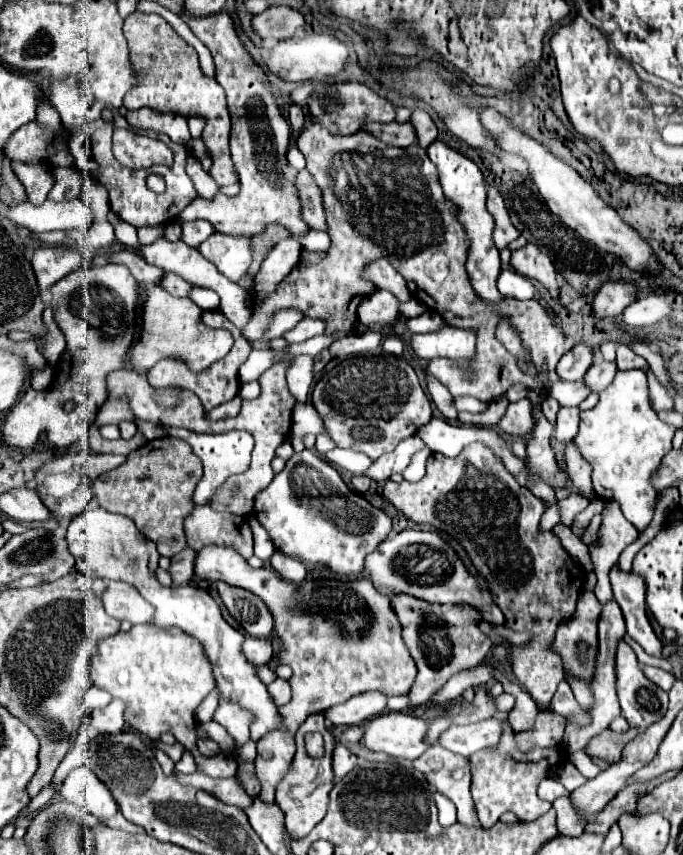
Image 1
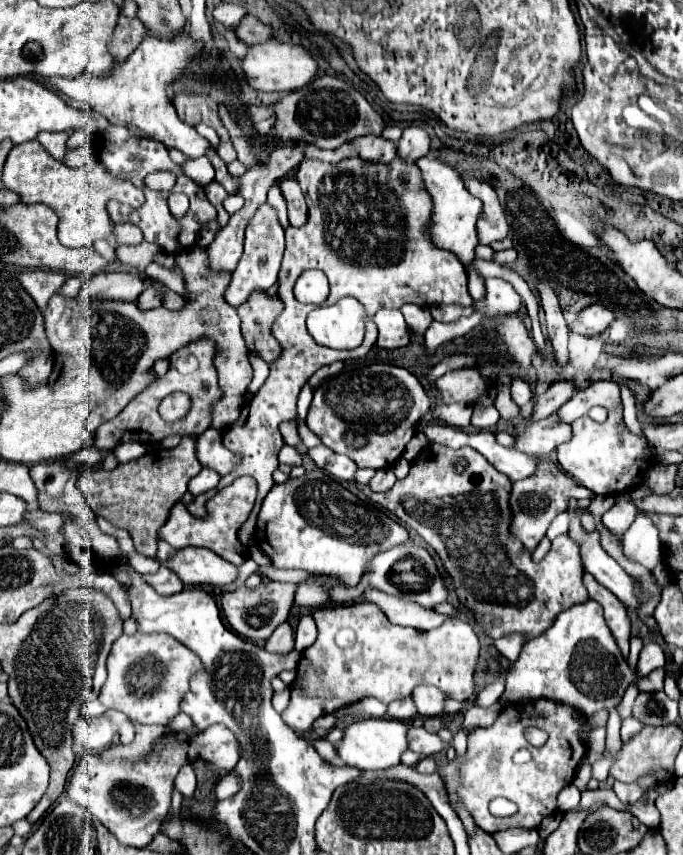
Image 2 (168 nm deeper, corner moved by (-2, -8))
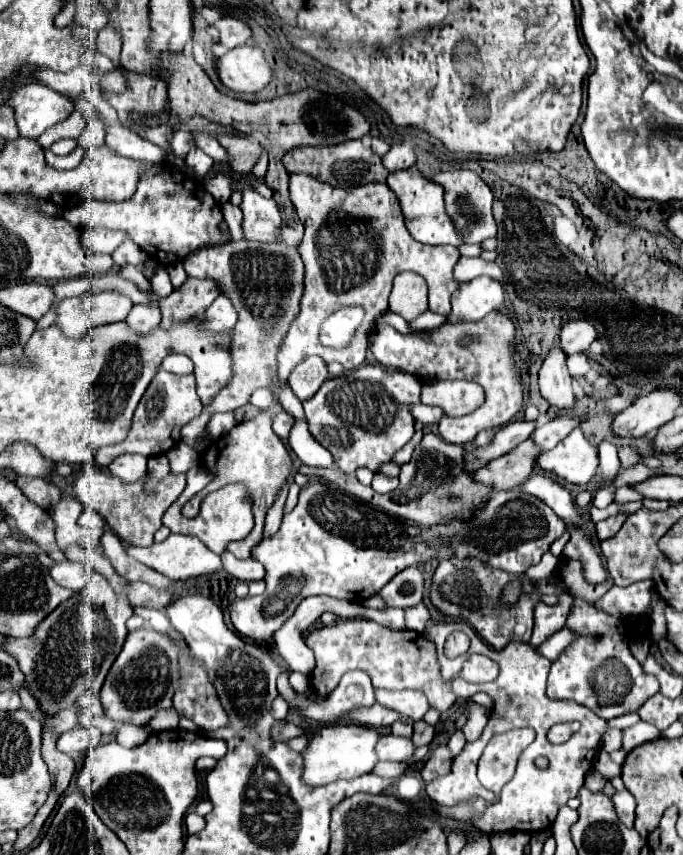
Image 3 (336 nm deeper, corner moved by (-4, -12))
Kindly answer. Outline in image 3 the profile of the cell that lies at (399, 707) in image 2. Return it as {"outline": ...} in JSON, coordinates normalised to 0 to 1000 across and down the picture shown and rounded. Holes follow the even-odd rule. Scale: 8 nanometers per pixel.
{"outline":[[[549,822],[543,827],[517,829],[517,832],[505,834],[499,841],[526,846],[526,848],[537,848],[537,850],[549,850],[549,853],[564,853],[564,850],[572,850],[584,841],[584,836],[581,836],[581,832],[570,832],[567,827]]]}

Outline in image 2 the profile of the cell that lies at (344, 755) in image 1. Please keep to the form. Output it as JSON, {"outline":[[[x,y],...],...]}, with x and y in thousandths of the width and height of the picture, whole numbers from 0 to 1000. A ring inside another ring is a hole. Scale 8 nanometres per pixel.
{"outline":[[[461,864],[458,874],[479,892],[485,892],[485,888],[490,885],[490,871],[485,871],[479,864]]]}

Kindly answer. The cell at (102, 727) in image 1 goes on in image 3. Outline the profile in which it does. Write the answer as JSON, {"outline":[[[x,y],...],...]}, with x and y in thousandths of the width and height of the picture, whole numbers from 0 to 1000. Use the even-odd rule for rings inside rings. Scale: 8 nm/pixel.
{"outline":[[[107,850],[104,855],[95,855],[83,864],[83,876],[95,883],[119,883],[127,881],[133,874],[148,869],[148,855],[142,853],[124,853],[124,850]]]}

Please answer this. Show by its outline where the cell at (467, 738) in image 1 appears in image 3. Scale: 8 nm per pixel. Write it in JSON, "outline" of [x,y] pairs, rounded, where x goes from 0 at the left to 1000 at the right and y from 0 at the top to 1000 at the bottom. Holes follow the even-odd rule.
{"outline":[[[567,857],[549,871],[549,881],[555,890],[593,890],[605,883],[605,878],[608,878],[608,871],[602,864],[575,862]]]}

